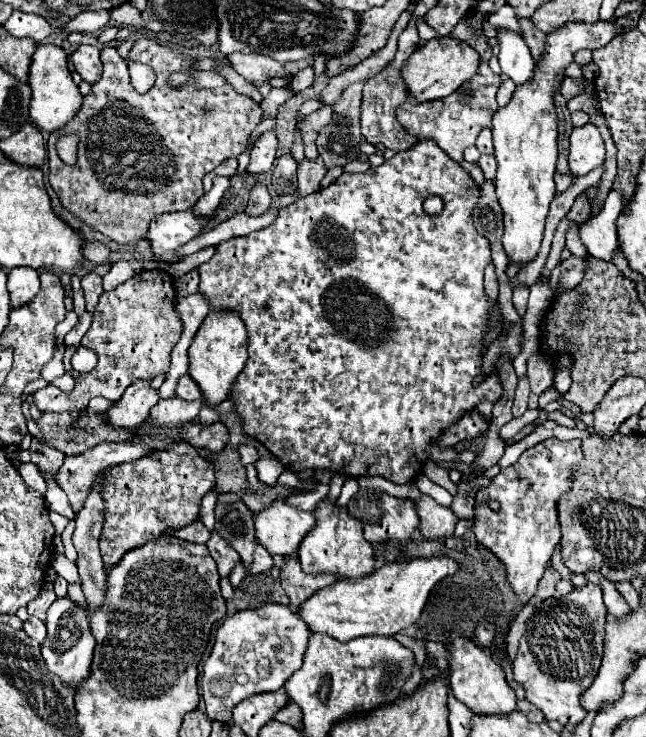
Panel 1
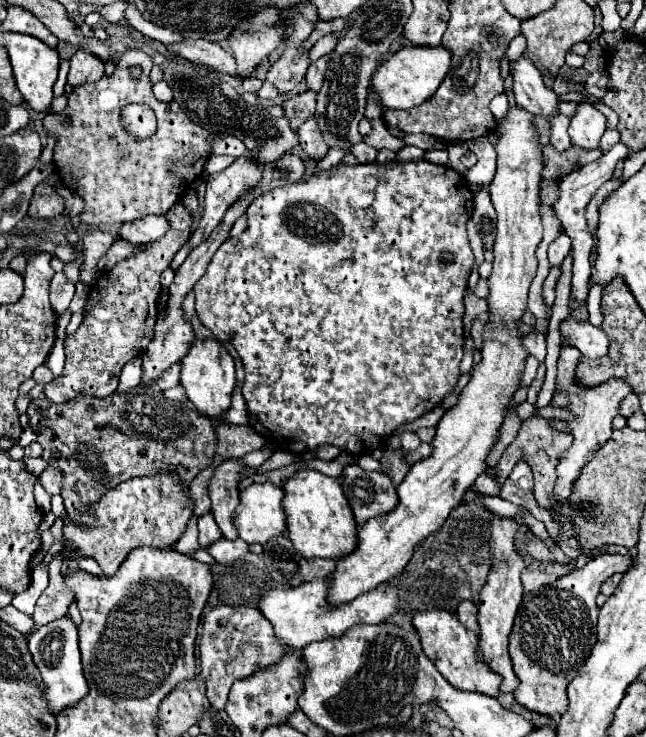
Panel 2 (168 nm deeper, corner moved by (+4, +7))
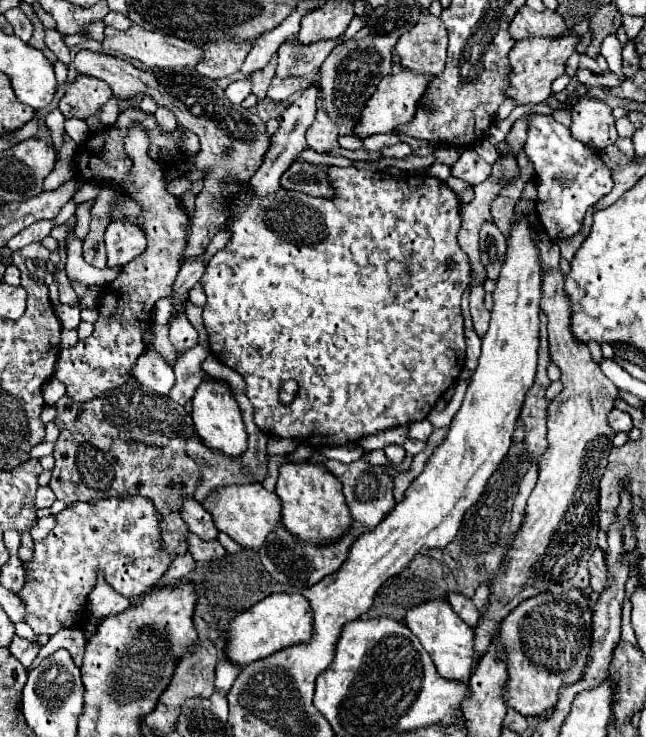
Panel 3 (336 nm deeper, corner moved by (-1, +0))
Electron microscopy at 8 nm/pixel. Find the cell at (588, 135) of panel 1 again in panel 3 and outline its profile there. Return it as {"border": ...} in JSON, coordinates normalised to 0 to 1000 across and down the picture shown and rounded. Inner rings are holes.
{"border":[[[895,133],[889,136],[885,147],[885,185],[907,198],[920,204],[935,204],[938,198],[950,195],[957,182],[954,182],[954,160],[947,157],[947,149],[923,136],[923,133]]]}

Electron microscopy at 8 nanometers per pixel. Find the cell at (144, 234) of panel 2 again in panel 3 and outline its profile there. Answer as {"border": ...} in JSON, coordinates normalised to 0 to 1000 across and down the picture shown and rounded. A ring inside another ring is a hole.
{"border":[[[173,299],[161,318],[164,342],[167,342],[167,364],[189,364],[204,350],[217,347],[226,336],[223,315],[201,304],[201,299]]]}

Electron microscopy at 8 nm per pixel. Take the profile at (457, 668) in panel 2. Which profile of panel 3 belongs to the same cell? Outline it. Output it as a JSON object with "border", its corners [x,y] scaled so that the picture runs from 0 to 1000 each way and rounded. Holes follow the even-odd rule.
{"border":[[[672,811],[628,828],[625,844],[638,855],[638,860],[653,871],[659,885],[666,887],[669,898],[678,906],[678,915],[684,915],[687,920],[709,923],[709,925],[721,925],[728,920],[731,906],[734,906],[734,887],[737,887],[734,860],[731,860],[731,852],[700,828],[700,822],[690,814]]]}

